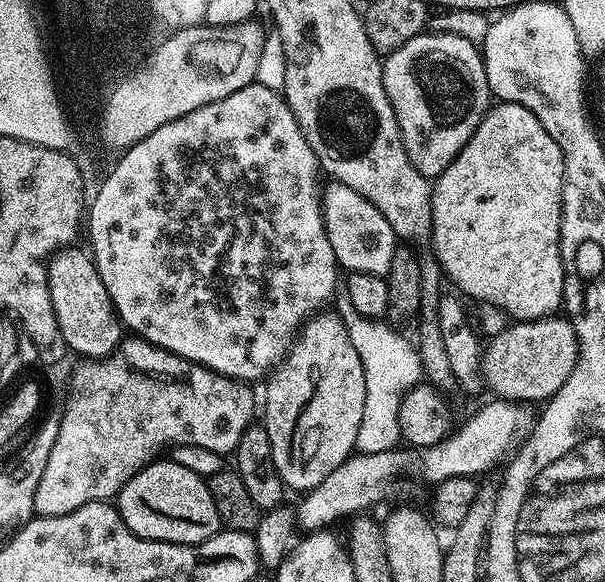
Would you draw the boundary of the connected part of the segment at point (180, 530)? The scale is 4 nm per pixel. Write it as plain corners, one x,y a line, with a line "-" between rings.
172,460
150,461
126,478
129,479
125,487
122,485
117,491
115,505
127,528
140,538
198,546
203,540
221,533
219,508
215,508
208,481
191,472
191,468
183,468
183,464

